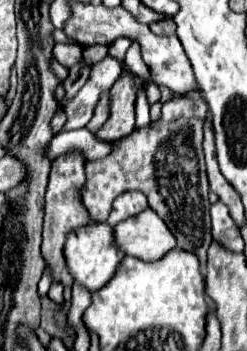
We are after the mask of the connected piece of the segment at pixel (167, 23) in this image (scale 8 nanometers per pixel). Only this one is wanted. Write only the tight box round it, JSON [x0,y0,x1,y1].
[150,20,176,36]

